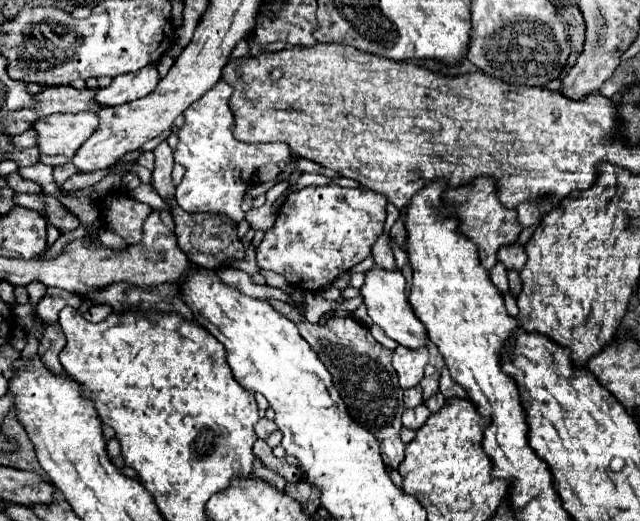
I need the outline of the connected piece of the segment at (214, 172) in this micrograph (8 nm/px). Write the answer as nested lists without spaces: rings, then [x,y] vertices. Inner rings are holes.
[[[220,80],[200,100],[184,112],[186,122],[178,132],[178,146],[174,162],[186,168],[186,174],[176,188],[176,204],[186,212],[214,212],[224,214],[236,224],[244,220],[240,210],[242,198],[256,174],[264,164],[280,164],[290,160],[290,148],[284,142],[250,144],[234,138],[234,112],[230,108],[232,84]]]

